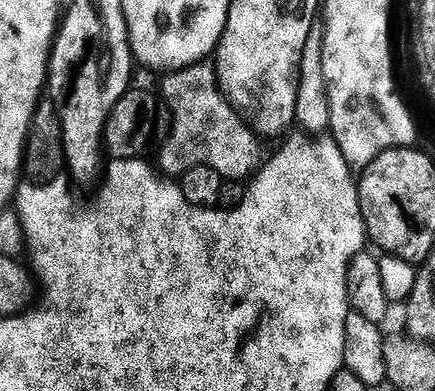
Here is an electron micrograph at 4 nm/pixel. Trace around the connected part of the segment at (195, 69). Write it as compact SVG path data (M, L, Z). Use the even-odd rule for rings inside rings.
M213 64L193 65L179 73L163 76L161 81L160 97L168 110L170 131L157 150L156 165L167 178L181 179L196 167L208 167L227 182L245 182L261 170L263 142L218 88L218 74Z

